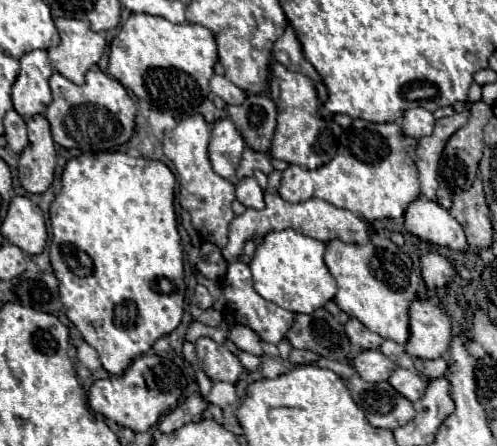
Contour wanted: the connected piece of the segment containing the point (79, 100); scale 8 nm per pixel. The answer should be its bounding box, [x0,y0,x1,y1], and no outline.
[45,66,137,154]

